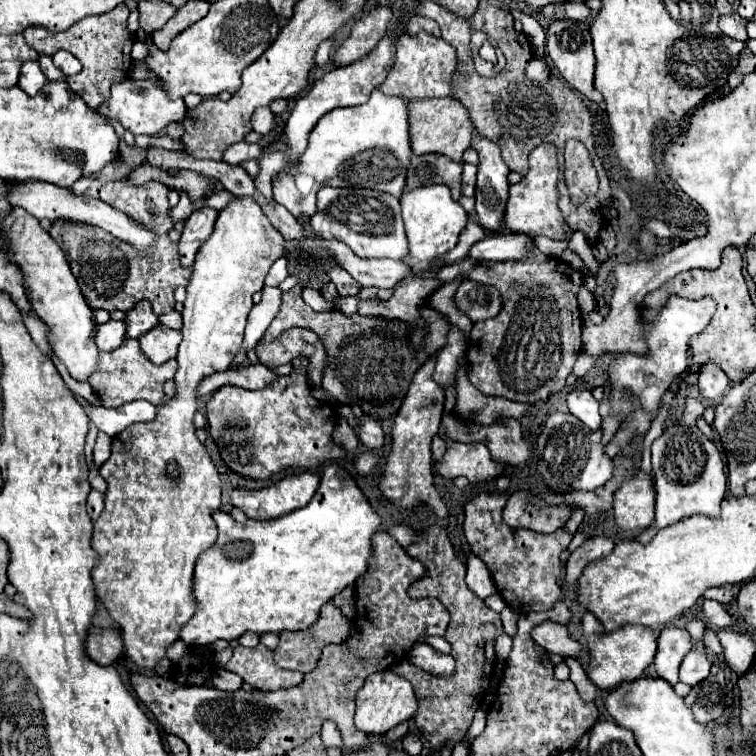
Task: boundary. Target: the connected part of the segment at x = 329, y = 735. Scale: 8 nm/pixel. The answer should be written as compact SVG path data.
M324 721L324 725L322 725L322 741L324 741L326 747L342 747L340 731L338 731L334 721Z

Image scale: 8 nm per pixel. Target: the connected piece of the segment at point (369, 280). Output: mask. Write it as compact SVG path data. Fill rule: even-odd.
M328 241L324 255L340 263L364 287L376 287L376 289L394 287L402 277L410 275L410 269L402 261L358 259L344 243L338 243L338 241Z

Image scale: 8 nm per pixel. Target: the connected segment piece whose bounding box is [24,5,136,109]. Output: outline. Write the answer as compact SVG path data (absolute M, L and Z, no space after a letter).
M118 5L114 11L106 13L104 17L78 21L68 31L52 33L52 31L46 31L44 27L28 27L24 31L24 37L26 37L26 43L30 43L34 51L44 53L44 55L54 55L54 51L60 51L60 49L70 51L82 63L82 71L74 77L68 77L70 89L76 95L80 95L90 109L98 109L104 101L110 99L110 85L126 81L130 65L132 65L130 49L136 37L134 33L128 31L128 23L126 23L128 13L130 11L126 5Z

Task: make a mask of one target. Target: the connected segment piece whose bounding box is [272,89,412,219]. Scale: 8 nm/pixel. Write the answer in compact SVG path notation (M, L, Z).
M374 89L370 99L358 107L328 111L310 131L308 147L296 163L282 167L272 179L272 197L296 219L316 213L316 193L320 187L366 187L400 197L410 165L408 137L408 99L388 97Z

